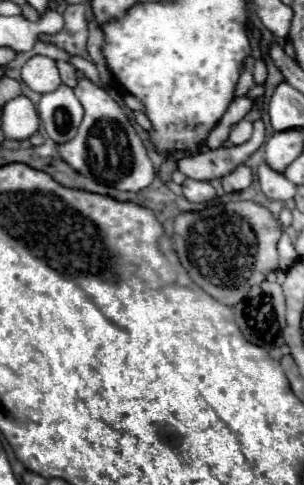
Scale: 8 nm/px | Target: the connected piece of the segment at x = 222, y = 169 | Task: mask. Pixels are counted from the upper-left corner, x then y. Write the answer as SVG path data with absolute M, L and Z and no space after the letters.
M262 120L254 122L254 134L248 142L230 148L216 148L206 152L196 152L184 156L178 162L178 170L194 180L212 180L230 174L236 166L244 164L252 152L256 152L264 142L264 124Z

